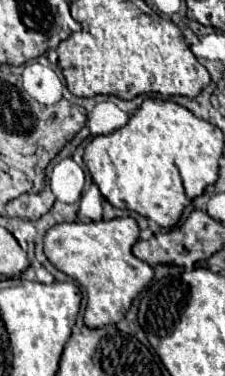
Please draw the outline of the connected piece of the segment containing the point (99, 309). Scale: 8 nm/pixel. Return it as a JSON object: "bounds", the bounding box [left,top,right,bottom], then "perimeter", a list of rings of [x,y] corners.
{"bounds":[45,216,153,328],"perimeter":[[[131,216],[87,224],[55,224],[45,234],[45,256],[49,262],[87,290],[87,310],[83,316],[87,328],[103,328],[123,320],[133,298],[153,278],[153,268],[147,262],[135,258],[131,252],[137,240],[139,226]]]}

